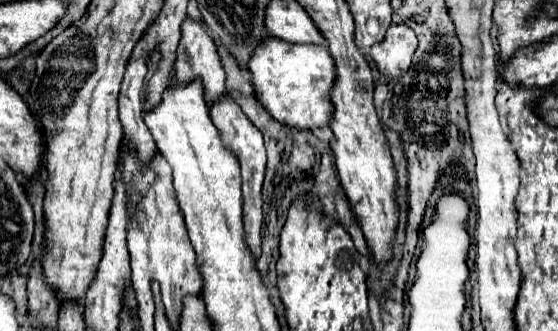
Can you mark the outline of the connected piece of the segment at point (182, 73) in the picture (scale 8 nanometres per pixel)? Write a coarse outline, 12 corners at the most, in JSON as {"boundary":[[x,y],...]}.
{"boundary":[[187,16],[175,78],[201,78],[205,100],[225,92],[225,68],[203,22]]}

